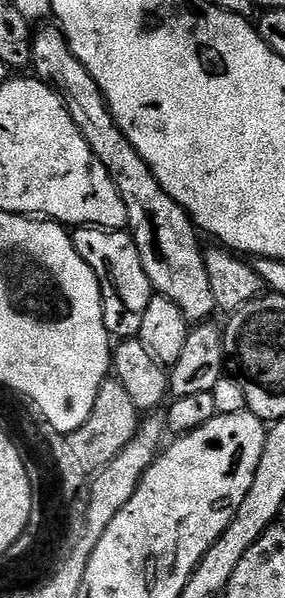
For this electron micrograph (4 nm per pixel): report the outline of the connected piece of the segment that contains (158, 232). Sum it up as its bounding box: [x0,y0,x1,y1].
[30,22,216,322]

